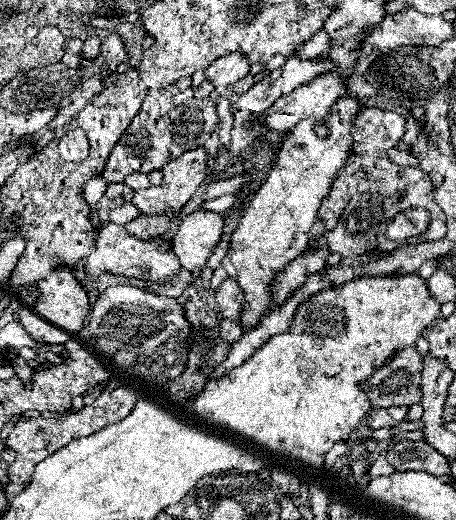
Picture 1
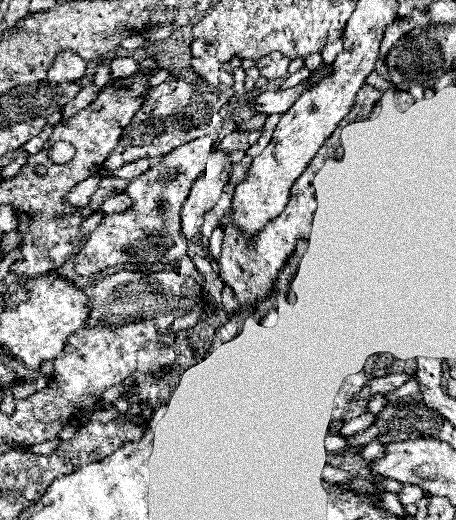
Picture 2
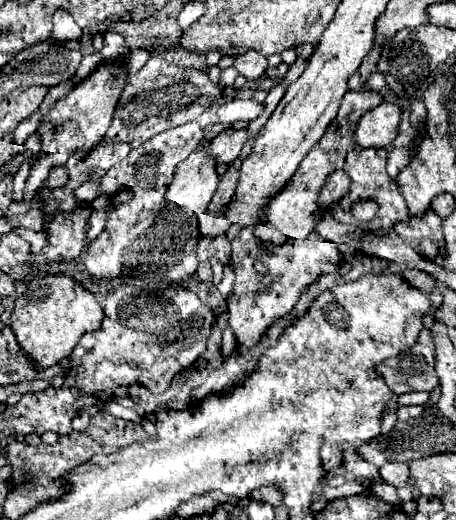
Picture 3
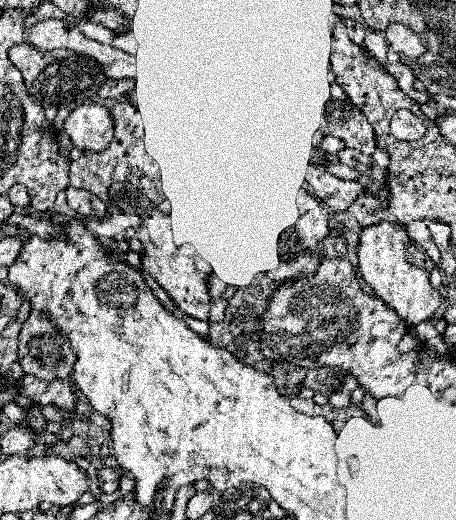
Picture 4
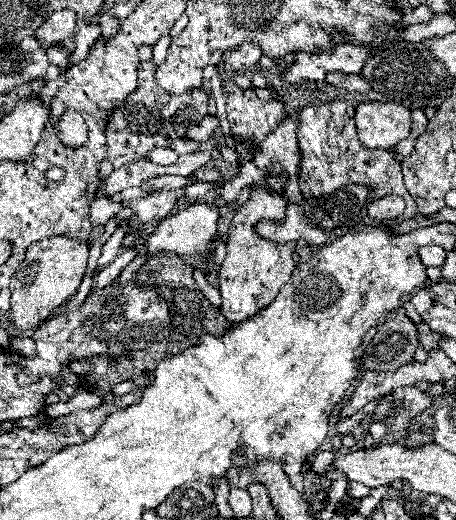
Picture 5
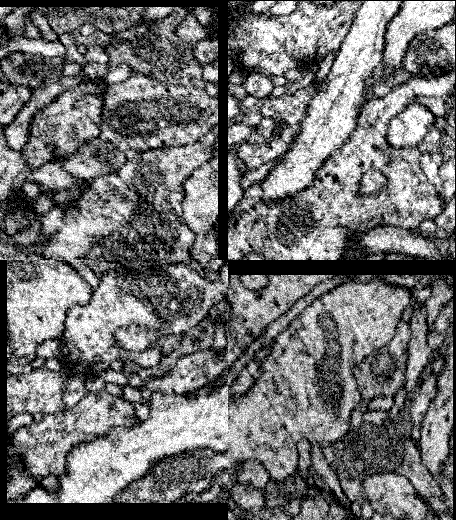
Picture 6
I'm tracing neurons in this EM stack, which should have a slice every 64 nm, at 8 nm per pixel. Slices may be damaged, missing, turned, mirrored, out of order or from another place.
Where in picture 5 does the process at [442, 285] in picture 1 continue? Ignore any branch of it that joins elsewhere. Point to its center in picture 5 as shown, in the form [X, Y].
[433, 256]

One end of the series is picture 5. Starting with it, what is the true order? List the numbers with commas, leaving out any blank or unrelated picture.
5, 4, 1, 2, 3, 6

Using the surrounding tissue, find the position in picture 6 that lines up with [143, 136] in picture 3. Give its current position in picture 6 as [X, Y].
[140, 148]

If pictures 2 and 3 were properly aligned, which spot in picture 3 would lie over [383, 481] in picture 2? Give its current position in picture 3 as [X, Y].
[403, 495]

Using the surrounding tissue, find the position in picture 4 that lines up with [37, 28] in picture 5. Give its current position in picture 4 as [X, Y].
[425, 46]

